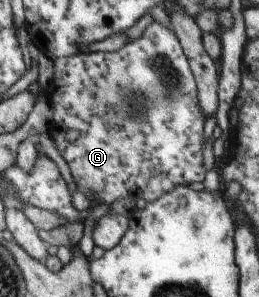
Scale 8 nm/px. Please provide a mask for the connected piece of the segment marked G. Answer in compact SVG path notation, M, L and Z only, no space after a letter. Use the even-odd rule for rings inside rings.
M153 21L138 38L114 51L55 58L44 96L52 109L47 134L68 165L76 188L90 204L110 206L119 198L133 201L141 198L150 204L179 186L204 179L202 126L205 117L196 100L196 86L188 60L170 28ZM132 98L136 98L136 104L146 106L146 110L132 114Z

